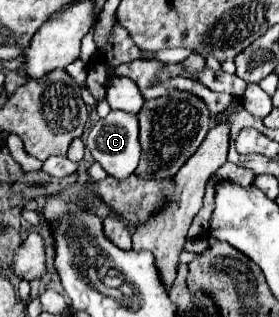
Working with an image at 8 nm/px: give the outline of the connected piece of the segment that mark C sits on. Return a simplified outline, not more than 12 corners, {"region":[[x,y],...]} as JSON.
{"region":[[110,110],[86,148],[114,178],[140,160],[138,116]]}

